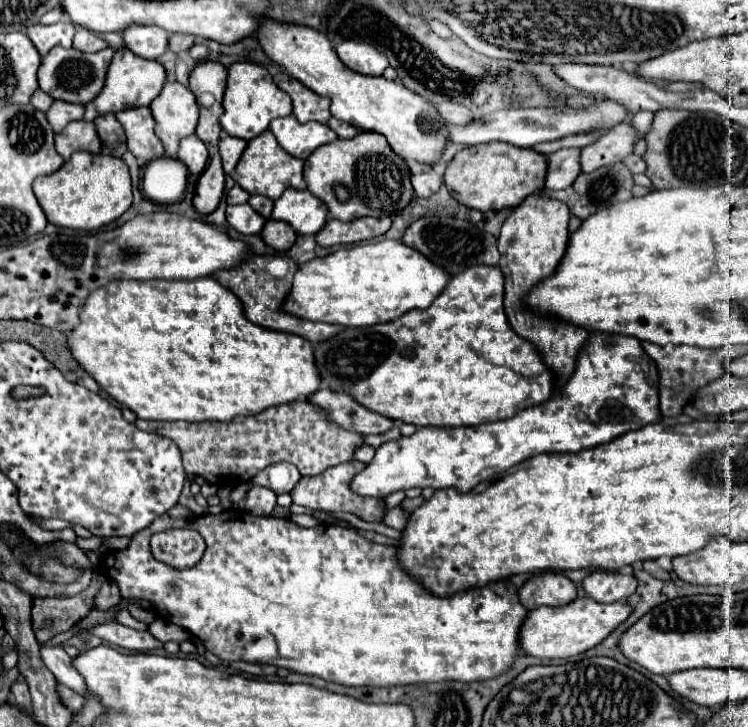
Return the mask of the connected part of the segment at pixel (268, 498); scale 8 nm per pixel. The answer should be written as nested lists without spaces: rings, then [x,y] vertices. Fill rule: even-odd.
[[[257,485],[249,491],[245,501],[245,509],[253,515],[271,515],[275,505],[277,505],[277,495],[271,489]]]

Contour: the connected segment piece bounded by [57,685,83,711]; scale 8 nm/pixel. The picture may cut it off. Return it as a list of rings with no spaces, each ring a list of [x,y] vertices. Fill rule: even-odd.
[[[57,685],[57,691],[59,691],[59,695],[61,695],[61,701],[65,703],[65,707],[69,707],[71,711],[75,711],[75,709],[79,709],[79,707],[83,705],[83,699],[81,699],[81,697],[77,697],[73,691],[69,691],[67,687],[63,687],[63,685]]]

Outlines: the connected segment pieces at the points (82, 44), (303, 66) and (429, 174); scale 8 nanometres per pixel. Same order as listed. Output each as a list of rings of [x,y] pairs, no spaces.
[[[79,29],[79,31],[75,33],[73,47],[79,49],[79,51],[85,51],[85,53],[95,53],[95,51],[105,49],[107,43],[105,43],[99,35],[95,35],[95,33],[87,31],[87,29]]]
[[[271,21],[271,23],[263,23],[263,27],[259,27],[259,43],[261,43],[263,51],[267,53],[267,57],[273,59],[275,63],[283,65],[289,75],[295,75],[295,79],[299,79],[305,87],[311,87],[311,91],[315,91],[323,97],[329,97],[333,117],[343,119],[363,131],[383,133],[391,145],[391,149],[405,161],[419,161],[423,165],[435,165],[443,157],[447,143],[449,143],[449,129],[445,123],[439,123],[437,109],[425,97],[417,95],[415,91],[403,87],[397,81],[387,81],[385,77],[367,77],[367,75],[353,73],[333,53],[333,45],[323,37],[323,33],[311,31],[309,27],[295,27],[295,25],[283,25],[283,23]]]
[[[429,169],[421,175],[413,175],[411,177],[411,183],[413,183],[413,189],[415,189],[415,195],[419,199],[425,199],[425,197],[431,197],[439,187],[441,187],[441,181],[439,177]]]

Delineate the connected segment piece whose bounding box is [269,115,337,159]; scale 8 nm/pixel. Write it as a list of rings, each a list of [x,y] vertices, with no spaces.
[[[293,115],[273,119],[269,129],[277,137],[279,145],[287,153],[291,153],[293,157],[299,157],[299,159],[307,159],[311,155],[311,151],[337,139],[335,131],[331,127],[327,127],[325,123],[319,123],[319,121],[299,123]]]

